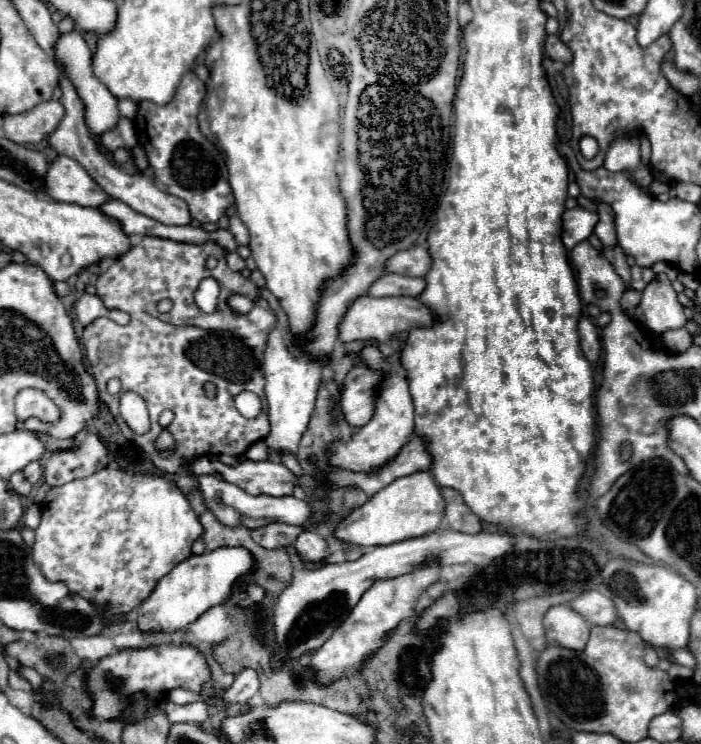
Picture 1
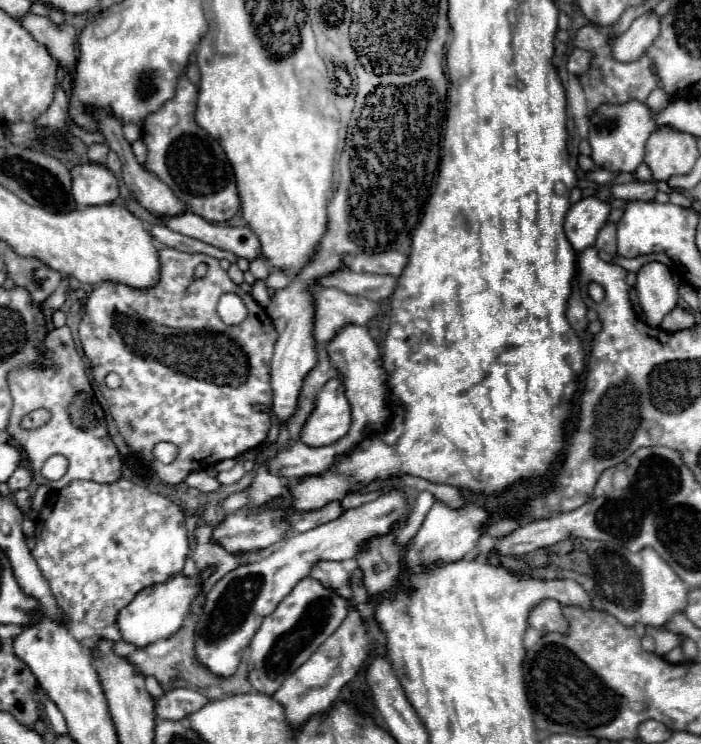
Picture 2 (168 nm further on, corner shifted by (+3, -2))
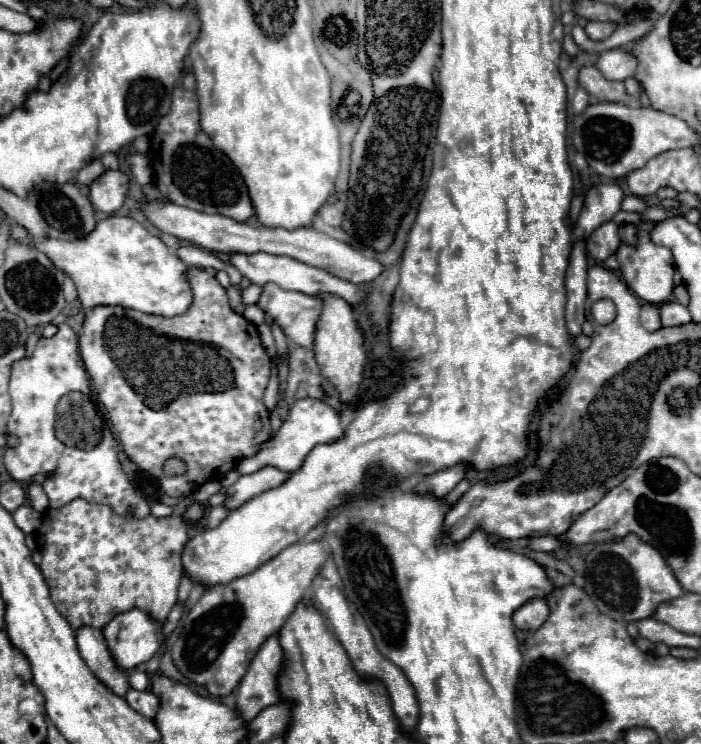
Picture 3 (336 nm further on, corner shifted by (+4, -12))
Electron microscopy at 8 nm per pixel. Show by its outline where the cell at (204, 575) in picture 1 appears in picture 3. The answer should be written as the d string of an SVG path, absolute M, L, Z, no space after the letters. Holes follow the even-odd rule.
M133 608L129 612L123 612L123 614L117 614L105 628L103 628L103 636L109 644L109 650L113 652L113 658L117 660L117 664L123 668L123 670L129 670L129 668L135 668L143 662L149 662L161 648L161 644L165 642L165 636L163 636L163 622L159 622L157 618L149 616L147 612L139 610L139 608Z

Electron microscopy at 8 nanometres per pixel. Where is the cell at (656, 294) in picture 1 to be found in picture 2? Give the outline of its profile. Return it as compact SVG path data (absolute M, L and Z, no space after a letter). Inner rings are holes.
M648 262L636 274L636 292L650 326L660 326L662 318L676 306L678 290L670 268L662 262Z

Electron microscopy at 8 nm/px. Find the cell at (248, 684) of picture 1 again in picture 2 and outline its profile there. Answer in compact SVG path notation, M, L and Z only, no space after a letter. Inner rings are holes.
M172 688L164 692L164 696L154 700L154 712L164 720L182 720L188 714L200 710L208 698L198 690L188 688Z

